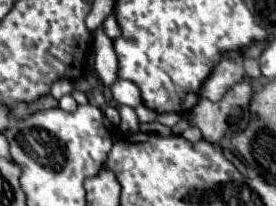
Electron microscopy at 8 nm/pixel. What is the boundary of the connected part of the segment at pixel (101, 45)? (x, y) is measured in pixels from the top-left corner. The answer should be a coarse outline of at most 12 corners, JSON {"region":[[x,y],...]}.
{"region":[[102,31],[94,39],[94,69],[110,87],[116,81],[118,59]]}

